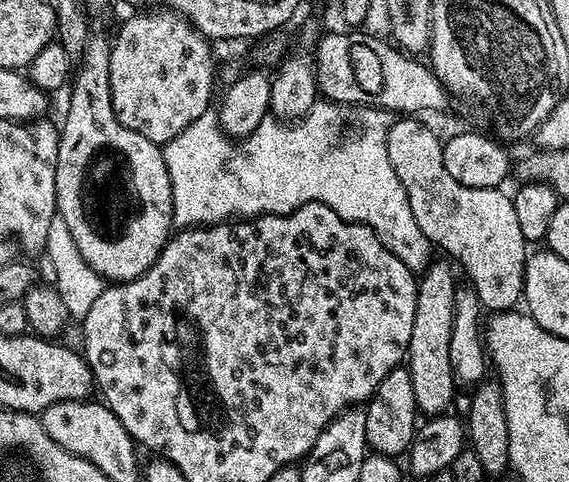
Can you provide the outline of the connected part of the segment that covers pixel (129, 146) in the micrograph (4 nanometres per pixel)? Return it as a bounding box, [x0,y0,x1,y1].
[55,31,173,282]

